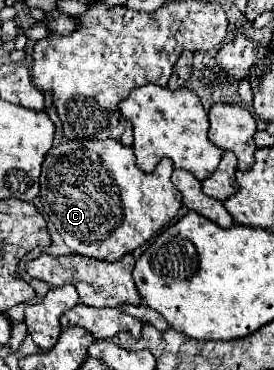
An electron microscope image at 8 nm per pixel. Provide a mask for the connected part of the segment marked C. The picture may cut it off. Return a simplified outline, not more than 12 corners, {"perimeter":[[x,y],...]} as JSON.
{"perimeter":[[112,139],[44,159],[40,213],[76,255],[118,261],[182,207],[172,163]]}

